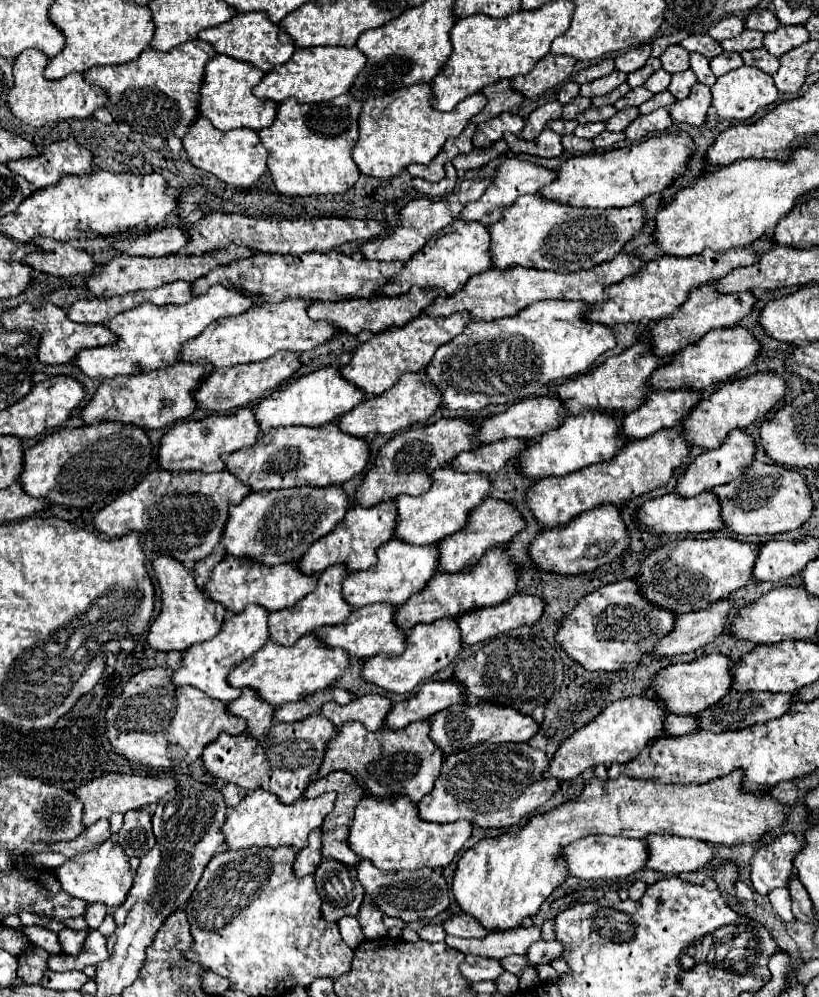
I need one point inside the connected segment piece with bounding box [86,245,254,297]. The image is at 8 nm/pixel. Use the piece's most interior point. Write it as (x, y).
(123, 274)

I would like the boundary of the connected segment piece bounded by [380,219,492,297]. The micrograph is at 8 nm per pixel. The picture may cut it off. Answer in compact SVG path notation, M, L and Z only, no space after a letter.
M456 219L452 225L446 225L440 233L436 233L416 257L412 257L400 273L394 275L394 279L388 283L388 289L380 295L402 295L408 293L410 287L440 287L446 293L456 293L462 289L470 275L484 273L492 269L492 257L490 257L490 233L488 227L480 221L460 221Z

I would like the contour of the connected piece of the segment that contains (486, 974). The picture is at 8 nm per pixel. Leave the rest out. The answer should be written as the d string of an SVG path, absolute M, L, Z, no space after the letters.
M466 955L460 971L468 981L484 981L484 979L498 979L504 973L504 967L494 957L480 957L480 955Z

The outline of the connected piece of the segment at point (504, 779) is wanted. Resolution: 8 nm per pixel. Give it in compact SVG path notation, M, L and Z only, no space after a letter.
M526 743L474 745L444 759L434 789L418 801L420 817L432 823L454 823L466 819L480 827L512 827L522 817L544 805L560 789L558 779L544 777L548 769L550 761L546 753Z

